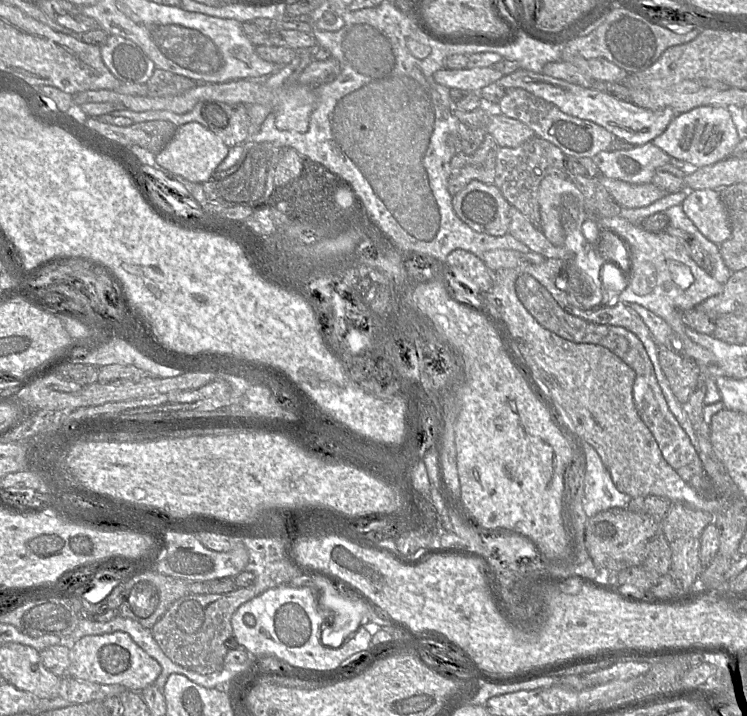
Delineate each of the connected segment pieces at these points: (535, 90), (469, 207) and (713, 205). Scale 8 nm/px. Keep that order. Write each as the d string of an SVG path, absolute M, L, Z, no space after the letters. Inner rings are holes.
M526 69L503 75L497 84L504 89L522 88L535 96L557 106L563 113L592 121L611 132L616 138L621 138L633 146L644 145L652 142L662 134L673 118L680 113L671 107L660 110L650 110L639 107L630 101L620 100L608 93L592 88L569 83L565 80L554 78L543 73L536 73Z
M472 180L453 196L452 203L456 215L474 231L491 236L503 236L509 233L511 204L494 184Z
M719 190L689 191L681 205L684 213L709 241L720 245L731 236L730 219Z

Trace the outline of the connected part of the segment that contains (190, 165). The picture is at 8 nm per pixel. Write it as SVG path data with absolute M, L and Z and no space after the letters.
M188 122L176 129L172 140L155 155L156 162L180 175L190 182L201 183L208 181L216 171L216 167L228 155L229 147L208 128L197 122Z

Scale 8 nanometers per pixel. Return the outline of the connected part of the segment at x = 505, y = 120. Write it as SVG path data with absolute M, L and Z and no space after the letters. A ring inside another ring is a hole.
M499 104L497 107L490 108L492 115L485 131L495 138L499 147L518 147L535 136L534 131L527 125L502 114Z

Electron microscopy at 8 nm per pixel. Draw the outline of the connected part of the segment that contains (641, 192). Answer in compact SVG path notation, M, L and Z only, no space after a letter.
M600 171L597 177L621 208L645 207L668 194L653 183L631 184L608 178L600 174Z

